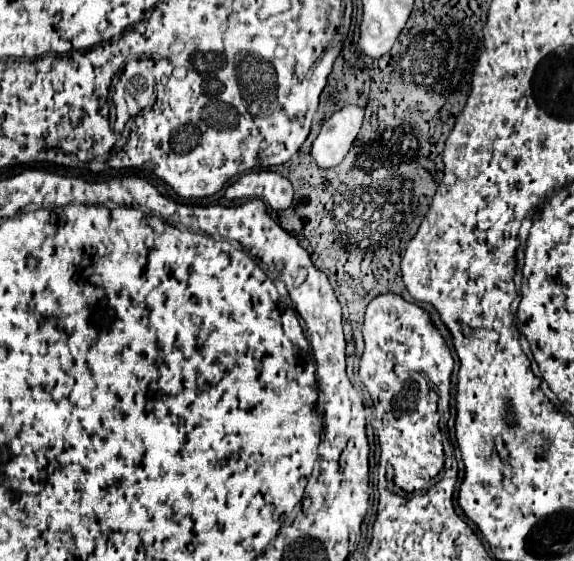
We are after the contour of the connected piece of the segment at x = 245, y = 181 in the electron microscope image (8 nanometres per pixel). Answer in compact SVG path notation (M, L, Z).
M273 170L247 172L227 186L225 198L227 200L259 198L267 202L273 210L285 210L293 202L293 188L285 176Z

